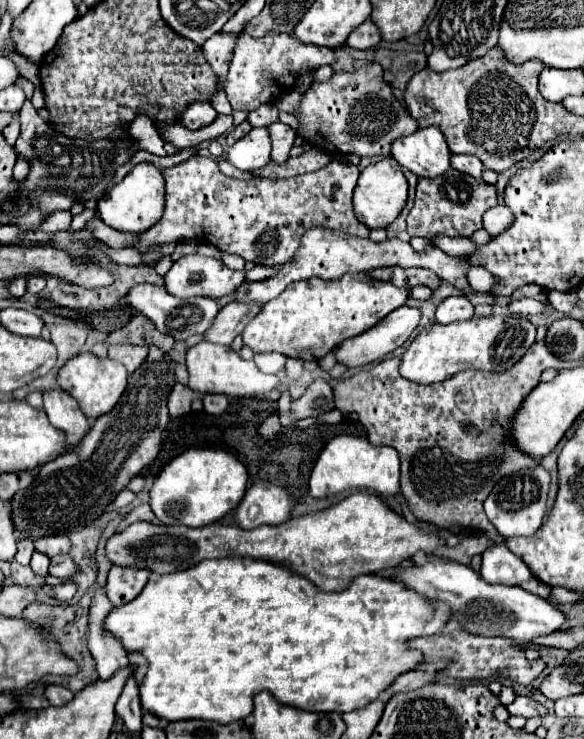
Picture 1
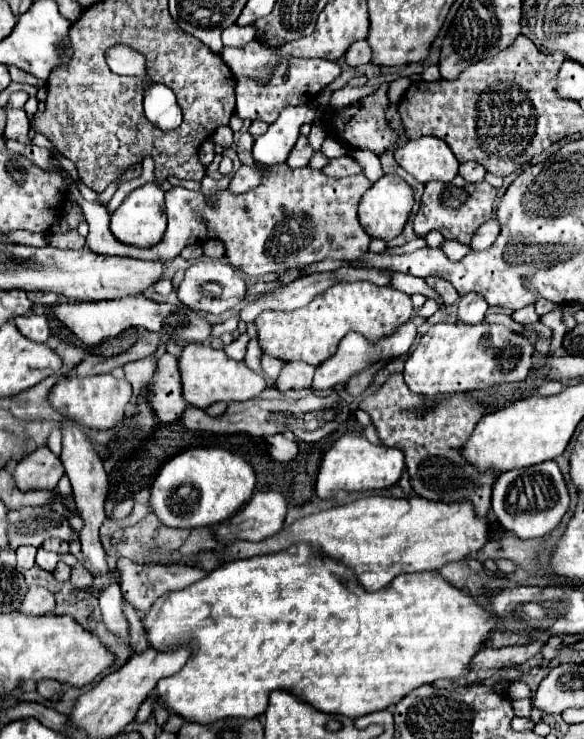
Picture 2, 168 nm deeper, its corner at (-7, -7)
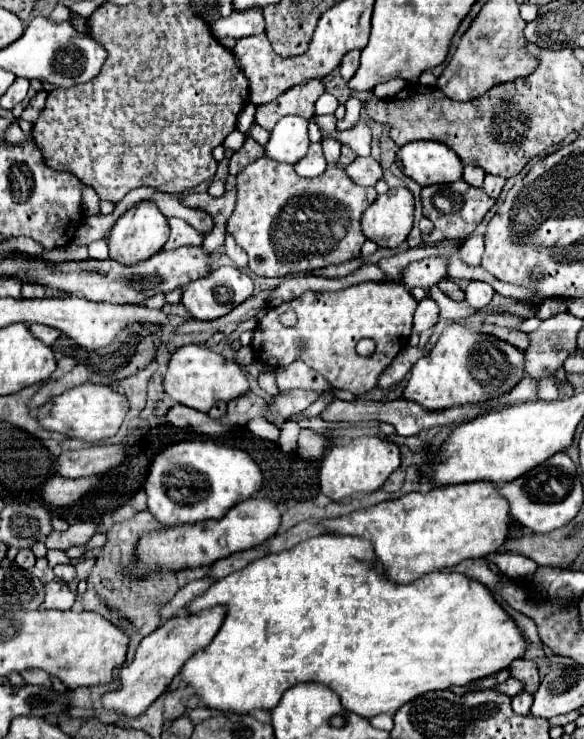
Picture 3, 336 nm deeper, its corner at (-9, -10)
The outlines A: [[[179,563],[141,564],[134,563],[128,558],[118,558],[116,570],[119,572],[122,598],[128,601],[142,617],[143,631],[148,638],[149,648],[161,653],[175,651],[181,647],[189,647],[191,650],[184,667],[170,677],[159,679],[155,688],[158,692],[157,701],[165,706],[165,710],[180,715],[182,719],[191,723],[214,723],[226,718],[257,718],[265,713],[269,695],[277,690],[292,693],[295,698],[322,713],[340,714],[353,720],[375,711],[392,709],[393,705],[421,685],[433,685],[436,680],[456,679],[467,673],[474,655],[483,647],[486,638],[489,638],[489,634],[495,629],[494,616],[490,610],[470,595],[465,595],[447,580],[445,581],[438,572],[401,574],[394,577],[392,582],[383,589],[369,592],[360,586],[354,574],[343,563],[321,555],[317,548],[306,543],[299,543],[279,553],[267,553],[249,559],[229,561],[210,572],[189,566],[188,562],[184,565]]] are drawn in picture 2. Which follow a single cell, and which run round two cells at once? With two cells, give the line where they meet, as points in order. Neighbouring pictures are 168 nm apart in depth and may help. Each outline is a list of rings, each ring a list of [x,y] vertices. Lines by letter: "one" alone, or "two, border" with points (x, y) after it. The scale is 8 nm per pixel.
A: two, border (207, 574), (183, 588), (169, 590), (164, 593), (149, 607), (142, 617)

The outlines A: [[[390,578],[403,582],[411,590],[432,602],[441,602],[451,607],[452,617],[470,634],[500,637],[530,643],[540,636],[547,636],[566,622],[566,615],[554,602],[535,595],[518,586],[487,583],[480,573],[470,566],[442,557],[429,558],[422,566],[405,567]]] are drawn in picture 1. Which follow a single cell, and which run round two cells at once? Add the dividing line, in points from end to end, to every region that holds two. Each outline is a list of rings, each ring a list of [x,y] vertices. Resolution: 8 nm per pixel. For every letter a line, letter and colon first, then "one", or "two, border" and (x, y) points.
A: one

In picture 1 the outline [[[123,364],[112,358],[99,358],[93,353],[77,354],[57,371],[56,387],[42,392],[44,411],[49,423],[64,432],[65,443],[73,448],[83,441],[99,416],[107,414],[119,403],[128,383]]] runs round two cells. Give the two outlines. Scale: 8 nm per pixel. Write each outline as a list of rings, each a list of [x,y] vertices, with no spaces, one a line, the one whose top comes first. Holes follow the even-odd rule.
[[[93,353],[77,354],[67,360],[66,364],[57,371],[56,387],[60,391],[67,392],[81,412],[90,421],[95,421],[99,416],[107,414],[119,403],[121,395],[128,383],[128,373],[123,364],[112,358],[99,358]]]
[[[59,387],[42,392],[44,411],[49,423],[57,430],[64,432],[65,443],[73,448],[83,441],[83,438],[92,428],[92,421],[81,412],[67,392],[60,391]]]

